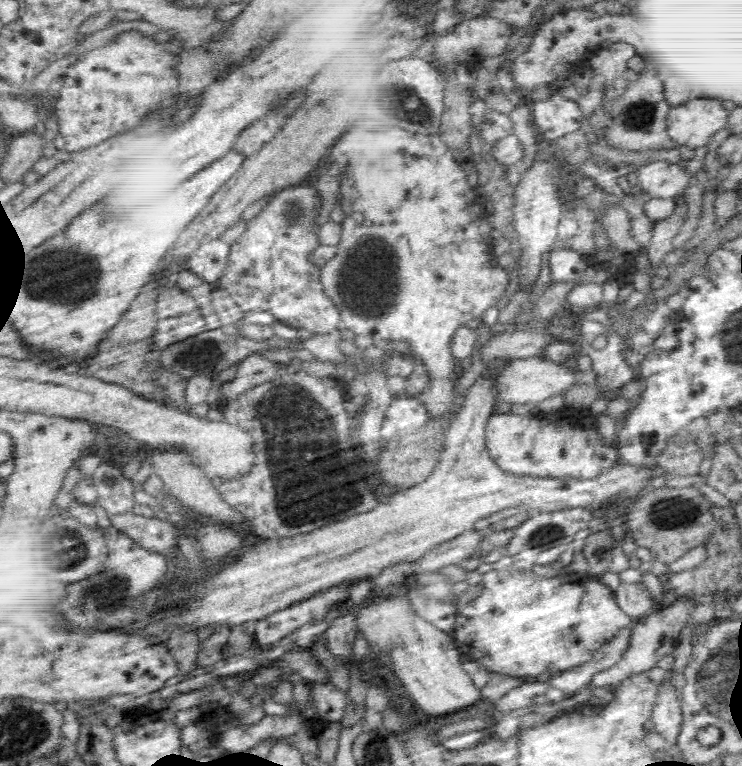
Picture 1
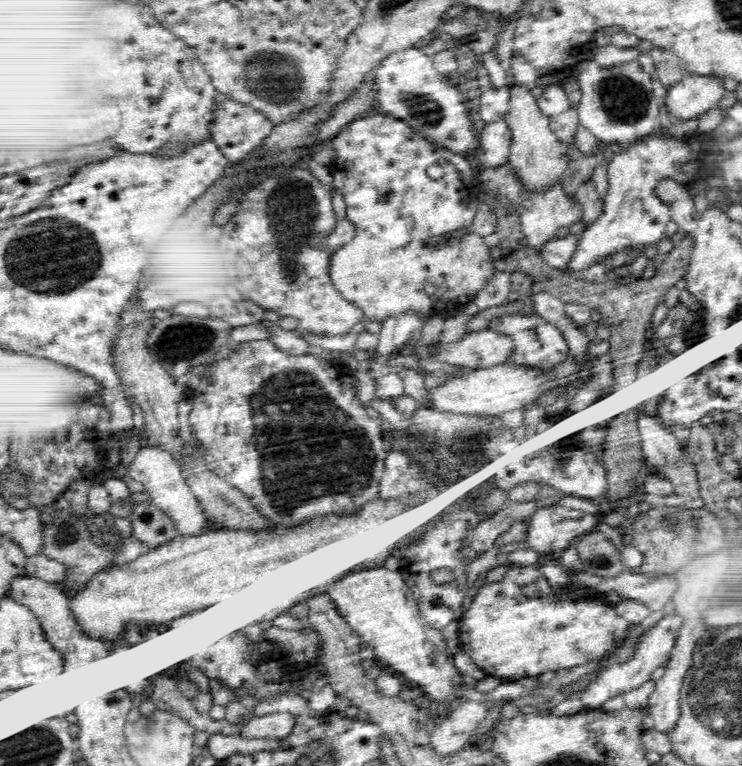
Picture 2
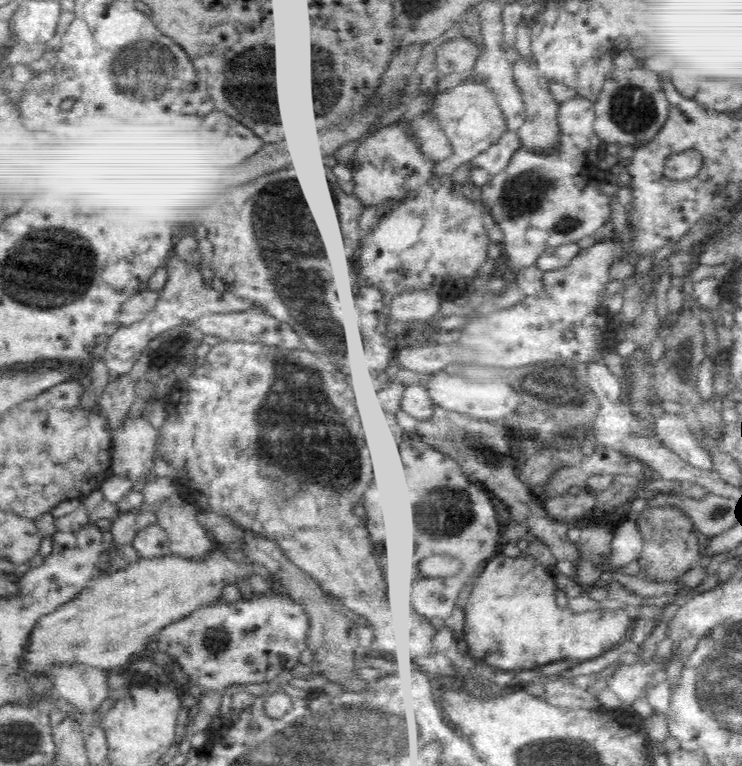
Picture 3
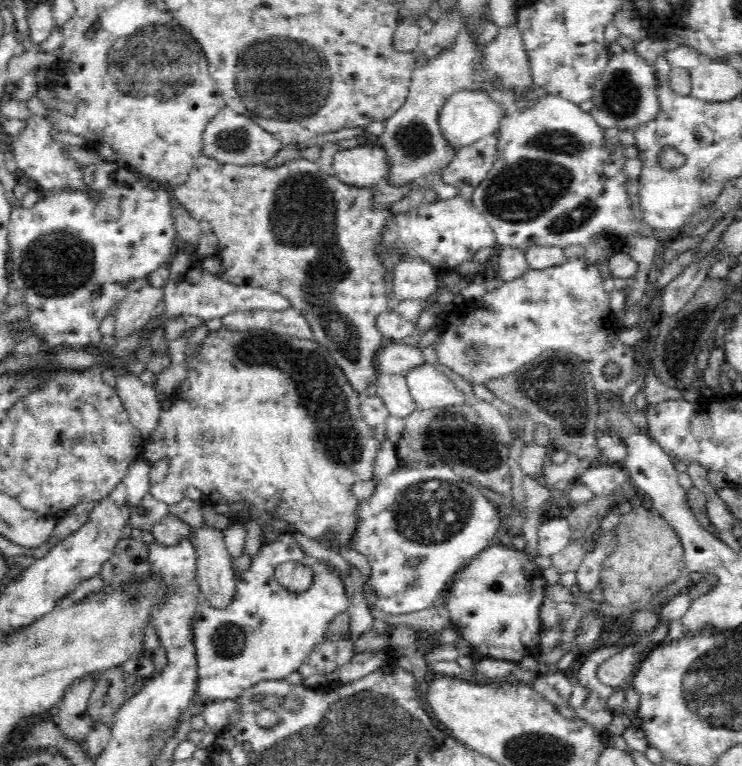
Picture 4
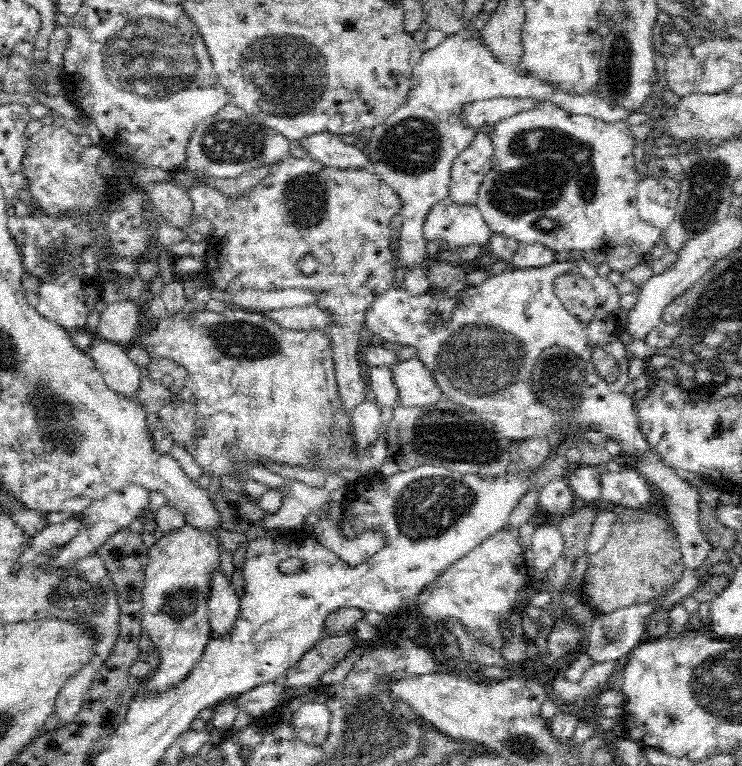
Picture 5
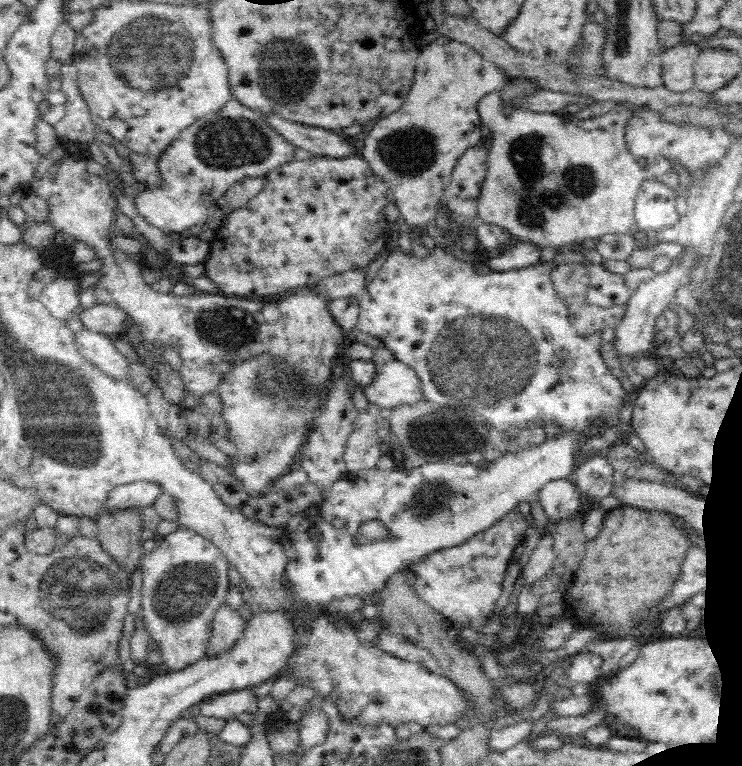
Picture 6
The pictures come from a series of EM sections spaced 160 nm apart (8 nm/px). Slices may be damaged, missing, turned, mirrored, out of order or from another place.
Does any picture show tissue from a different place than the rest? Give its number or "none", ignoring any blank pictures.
none

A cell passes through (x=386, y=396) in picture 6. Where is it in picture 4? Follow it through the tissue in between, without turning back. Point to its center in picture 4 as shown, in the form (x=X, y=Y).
(x=430, y=389)

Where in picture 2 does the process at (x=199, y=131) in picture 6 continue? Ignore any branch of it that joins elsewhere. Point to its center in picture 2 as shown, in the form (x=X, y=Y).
(x=240, y=128)

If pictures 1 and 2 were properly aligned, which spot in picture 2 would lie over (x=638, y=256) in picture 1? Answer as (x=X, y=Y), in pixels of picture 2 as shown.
(x=633, y=247)

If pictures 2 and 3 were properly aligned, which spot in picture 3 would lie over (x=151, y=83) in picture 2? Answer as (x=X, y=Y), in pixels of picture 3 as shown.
(x=147, y=95)

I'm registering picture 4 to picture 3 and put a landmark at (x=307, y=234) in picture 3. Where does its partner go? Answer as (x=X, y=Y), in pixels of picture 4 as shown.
(x=317, y=233)

